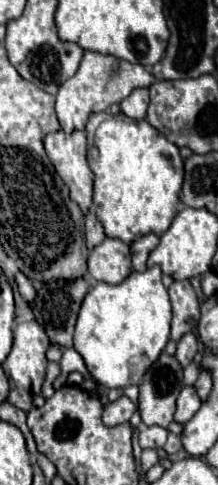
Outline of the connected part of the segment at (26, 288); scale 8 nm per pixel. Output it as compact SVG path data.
M18 273L18 275L16 275L16 283L18 283L20 295L22 295L24 301L32 307L32 305L34 305L34 299L36 299L36 289L32 287L32 283L26 279L24 273Z

